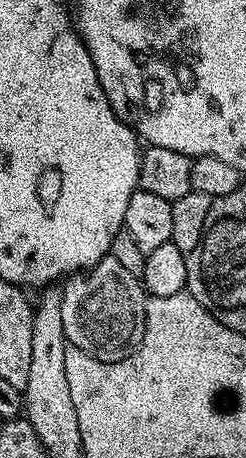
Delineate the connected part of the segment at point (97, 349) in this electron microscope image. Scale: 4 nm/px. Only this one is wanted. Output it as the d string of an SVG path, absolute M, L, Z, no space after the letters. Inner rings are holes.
M105 256L94 267L69 277L61 289L60 318L64 318L69 347L84 350L100 362L120 362L138 349L146 329L148 293L141 279L124 270L114 256Z

